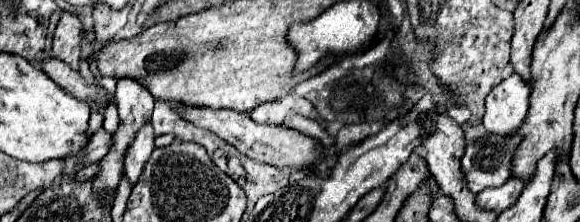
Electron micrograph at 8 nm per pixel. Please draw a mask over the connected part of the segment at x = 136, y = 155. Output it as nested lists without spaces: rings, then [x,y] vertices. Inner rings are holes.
[[[146,122],[146,126],[138,130],[138,136],[136,136],[134,144],[130,146],[130,150],[126,154],[124,174],[126,174],[128,182],[130,182],[130,186],[134,186],[138,182],[138,178],[140,178],[152,150],[154,150],[154,130],[150,128],[150,122]]]

